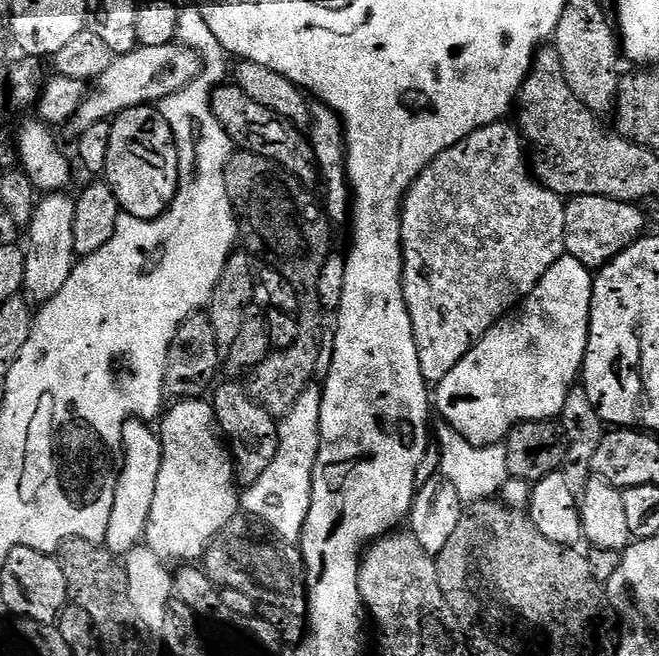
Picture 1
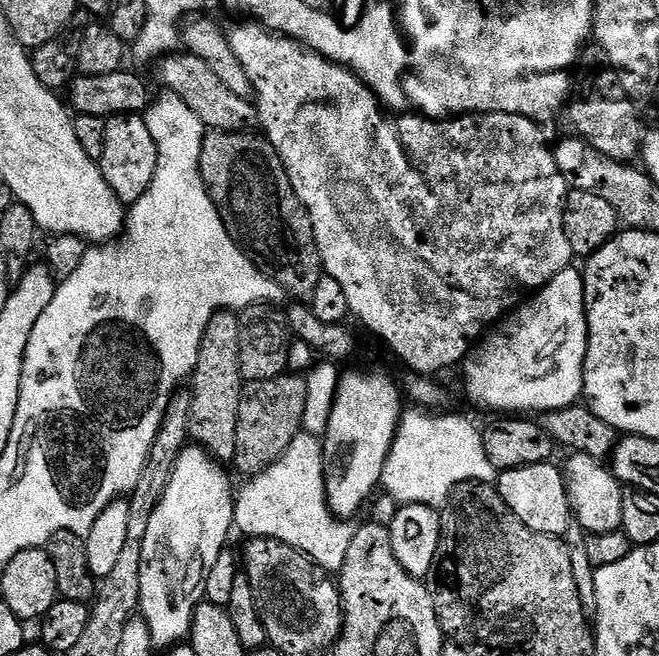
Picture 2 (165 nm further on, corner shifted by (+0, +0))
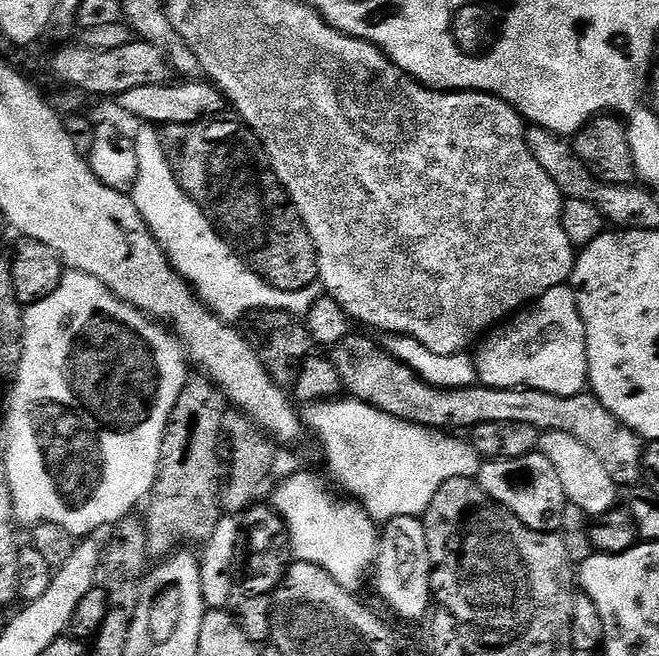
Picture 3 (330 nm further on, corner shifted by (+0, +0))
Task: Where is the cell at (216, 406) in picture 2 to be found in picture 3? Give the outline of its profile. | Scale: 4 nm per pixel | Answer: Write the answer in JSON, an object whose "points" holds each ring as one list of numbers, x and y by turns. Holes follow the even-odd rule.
{"points":[[203,374,189,375,162,438,160,474,146,504,149,557,163,558,185,546,203,545,214,534,222,515,220,435,224,432,224,411,229,408,224,391,213,380]]}

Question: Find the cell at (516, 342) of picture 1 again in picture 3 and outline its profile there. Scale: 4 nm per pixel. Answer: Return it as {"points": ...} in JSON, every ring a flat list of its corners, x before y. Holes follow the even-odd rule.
{"points":[[568,284,546,290,530,306,491,329,479,341,474,359,477,381,486,388,533,388,559,396,577,396,585,391,586,334,576,293]]}

